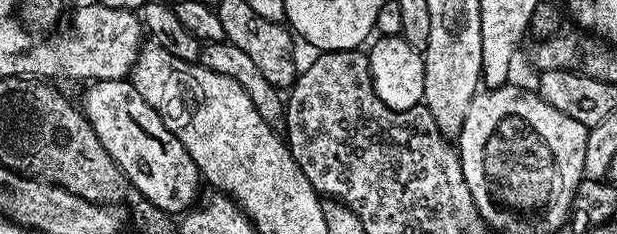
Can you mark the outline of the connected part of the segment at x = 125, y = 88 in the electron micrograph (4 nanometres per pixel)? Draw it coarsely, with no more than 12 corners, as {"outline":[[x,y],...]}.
{"outline":[[129,80],[95,81],[86,122],[165,213],[199,200],[184,143]]}

